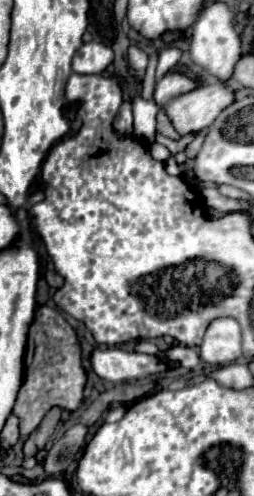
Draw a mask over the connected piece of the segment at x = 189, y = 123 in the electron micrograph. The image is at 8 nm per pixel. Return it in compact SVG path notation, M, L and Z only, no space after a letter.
M225 83L199 85L197 89L171 99L165 107L171 125L179 135L205 131L217 115L233 103L233 89Z

